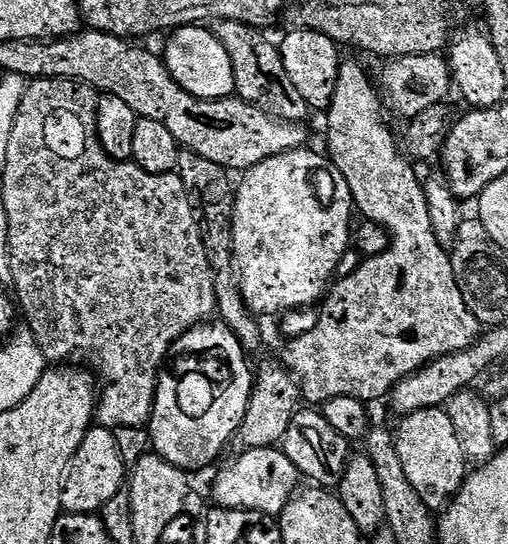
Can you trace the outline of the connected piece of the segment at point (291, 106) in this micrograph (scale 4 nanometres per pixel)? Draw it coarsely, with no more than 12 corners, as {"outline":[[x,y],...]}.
{"outline":[[220,21],[237,96],[281,121],[312,110],[261,28]]}

